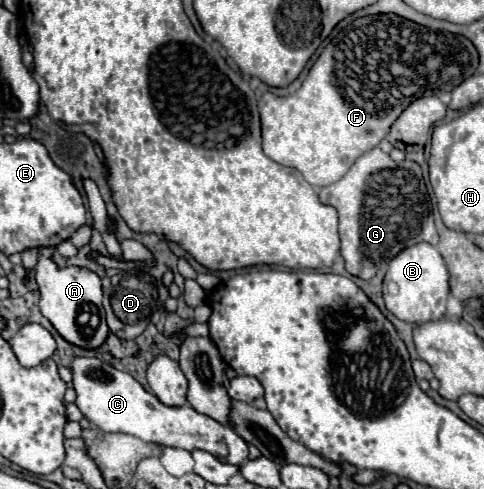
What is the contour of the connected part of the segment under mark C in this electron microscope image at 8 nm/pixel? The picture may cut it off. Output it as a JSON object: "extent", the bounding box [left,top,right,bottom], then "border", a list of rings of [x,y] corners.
{"extent":[72,356,248,464],"border":[[[78,356],[74,358],[72,366],[72,384],[76,390],[76,406],[80,408],[80,412],[92,422],[96,424],[100,430],[104,432],[124,432],[124,434],[132,434],[138,436],[144,442],[154,442],[160,446],[172,446],[172,448],[184,448],[188,452],[194,450],[206,450],[212,456],[216,456],[220,462],[226,464],[240,464],[242,460],[248,458],[248,444],[230,428],[224,426],[200,412],[196,412],[192,406],[180,406],[180,408],[172,408],[162,404],[154,394],[150,394],[148,390],[144,390],[130,374],[116,370],[114,366],[110,366],[108,362],[102,362],[100,358],[88,358],[88,356]]]}

